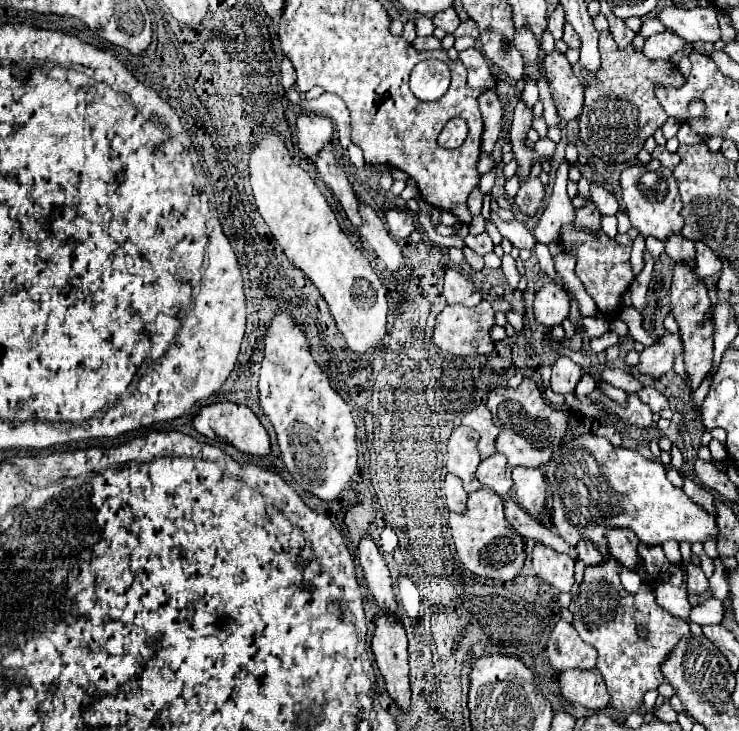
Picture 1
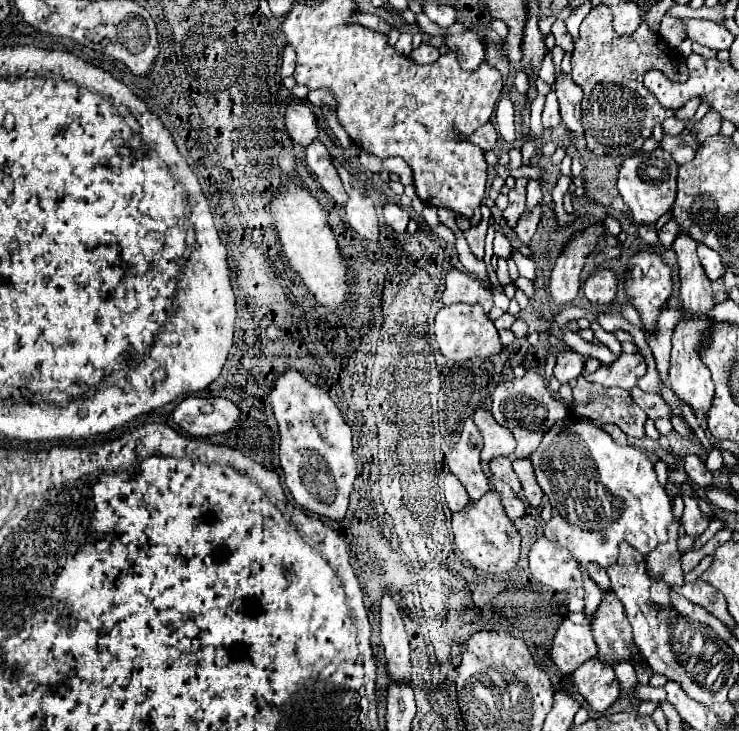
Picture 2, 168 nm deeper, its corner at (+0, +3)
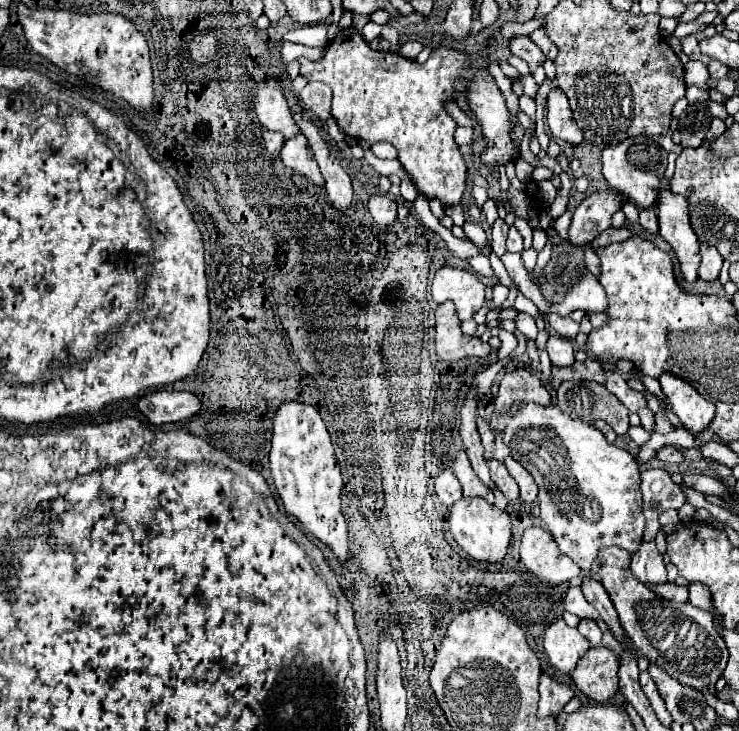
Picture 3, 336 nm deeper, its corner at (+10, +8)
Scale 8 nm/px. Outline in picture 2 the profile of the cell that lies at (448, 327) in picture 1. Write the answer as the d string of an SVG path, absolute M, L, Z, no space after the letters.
M466 303L448 305L438 311L438 315L436 315L436 341L440 345L442 355L452 361L490 357L490 355L498 355L502 351L502 343L500 343L500 337L498 337L494 323L488 319L488 315L482 311L482 307L466 305Z

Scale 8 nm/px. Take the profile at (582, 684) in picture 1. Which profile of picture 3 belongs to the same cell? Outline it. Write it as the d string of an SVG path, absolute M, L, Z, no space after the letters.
M590 648L582 656L582 664L576 666L572 682L586 698L594 702L606 702L610 696L618 692L618 658L608 648Z

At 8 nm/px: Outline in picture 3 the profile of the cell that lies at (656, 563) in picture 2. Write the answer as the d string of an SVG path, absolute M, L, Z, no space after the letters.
M642 542L638 552L632 554L630 570L634 578L638 578L644 584L664 584L666 582L666 566L662 560L662 554L656 550L656 544Z

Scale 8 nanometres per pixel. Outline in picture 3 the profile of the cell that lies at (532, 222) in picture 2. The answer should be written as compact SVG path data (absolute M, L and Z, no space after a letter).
M512 226L512 228L510 228L510 232L508 232L506 250L508 250L508 252L522 252L522 248L524 248L524 240L522 240L520 232Z

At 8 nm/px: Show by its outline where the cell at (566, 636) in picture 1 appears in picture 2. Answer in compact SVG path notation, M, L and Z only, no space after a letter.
M566 619L556 631L552 659L560 669L560 673L564 675L574 673L582 663L596 657L596 653L598 649L590 631L590 623L574 625L570 619Z

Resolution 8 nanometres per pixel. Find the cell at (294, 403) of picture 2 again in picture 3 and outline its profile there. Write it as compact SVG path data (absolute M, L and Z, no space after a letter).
M292 400L278 406L272 430L271 476L286 512L296 516L320 542L334 550L340 562L344 562L350 554L348 530L340 510L340 490L344 482L324 420L316 412L316 406Z

